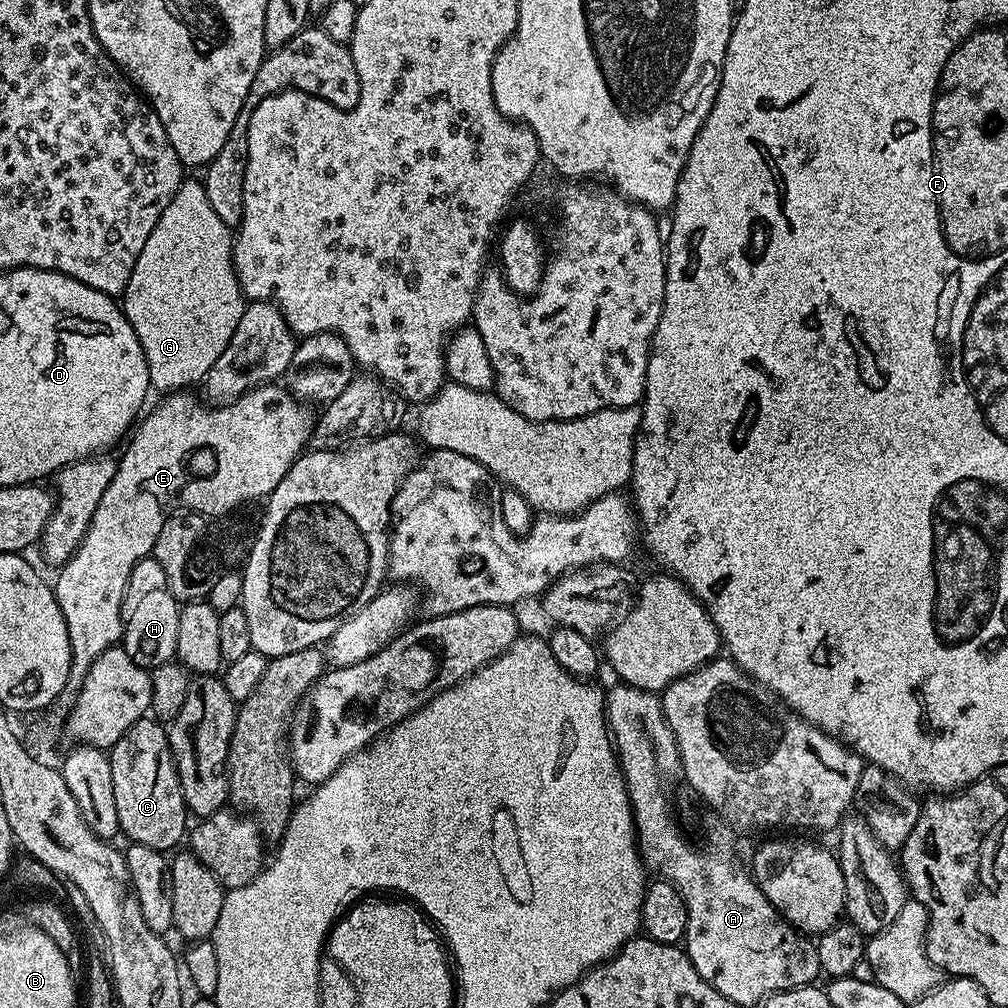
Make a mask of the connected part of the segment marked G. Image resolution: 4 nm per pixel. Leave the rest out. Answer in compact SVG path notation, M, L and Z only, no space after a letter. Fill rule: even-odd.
M188 178L181 183L174 198L170 198L170 206L166 206L166 210L162 210L162 218L158 218L158 226L154 226L154 230L150 230L150 238L146 238L146 246L142 246L142 254L138 254L134 274L130 274L130 282L122 293L122 307L124 317L128 319L130 326L134 326L134 334L138 334L138 342L142 342L142 350L146 354L146 366L150 374L150 385L155 391L157 388L160 394L188 390L193 387L191 384L199 385L207 376L210 366L214 366L214 362L218 362L218 354L222 354L226 350L234 330L238 330L238 318L242 318L244 313L246 297L240 289L240 283L236 277L236 263L232 260L233 243L233 233L226 226L226 222L222 222L222 218L218 218L214 206L210 206L210 198L206 198L203 183Z

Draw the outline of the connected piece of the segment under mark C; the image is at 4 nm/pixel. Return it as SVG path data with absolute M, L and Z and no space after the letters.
M145 718L134 722L134 726L130 730L126 730L126 734L122 734L122 738L118 738L118 742L110 749L110 759L114 774L114 803L118 805L120 832L128 835L127 839L133 844L150 846L163 853L167 853L168 848L175 849L177 847L175 844L183 836L185 839L186 833L189 831L190 813L182 794L180 775L172 760L167 727L156 718Z

